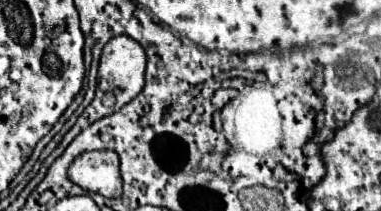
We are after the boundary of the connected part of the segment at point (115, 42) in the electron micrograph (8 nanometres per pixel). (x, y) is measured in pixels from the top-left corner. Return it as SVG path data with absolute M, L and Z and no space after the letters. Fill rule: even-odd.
M127 36L111 38L107 42L107 46L103 48L103 54L101 54L97 94L95 94L93 102L77 118L75 126L63 138L75 138L81 130L89 128L93 122L97 122L97 120L101 120L101 118L121 110L125 104L129 104L143 90L143 84L145 84L145 64L147 64L147 56L145 56L145 50L143 50L143 46L139 42L135 42L133 38L127 38Z

